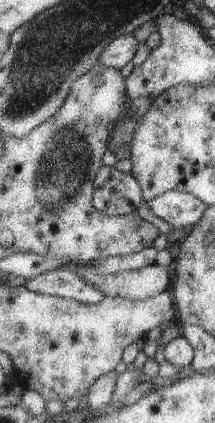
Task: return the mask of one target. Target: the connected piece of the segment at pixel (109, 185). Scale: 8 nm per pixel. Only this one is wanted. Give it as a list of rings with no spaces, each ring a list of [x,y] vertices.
[[[102,165],[93,181],[93,206],[110,216],[136,212],[143,202],[143,188],[133,174]]]

